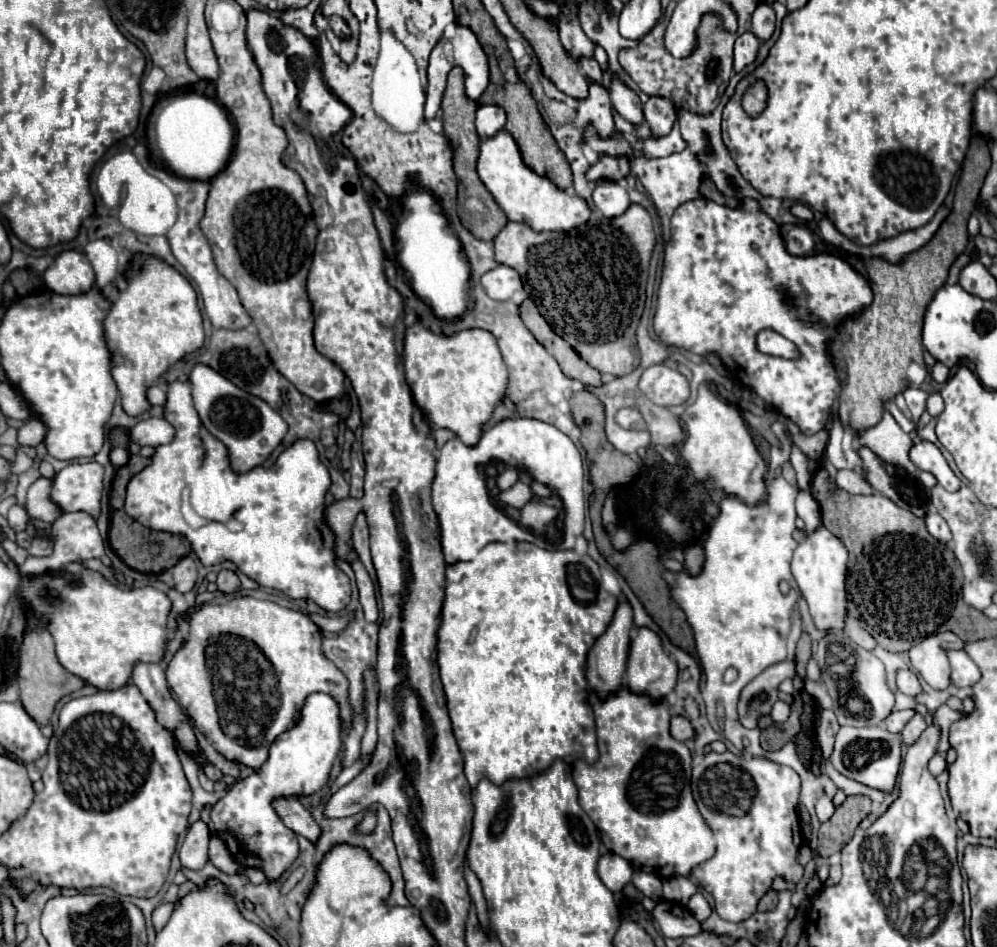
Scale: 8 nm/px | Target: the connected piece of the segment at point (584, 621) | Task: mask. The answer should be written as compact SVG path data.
M490 542L476 554L474 560L446 566L446 598L442 606L442 624L438 630L438 668L448 700L454 736L464 756L464 774L472 788L478 784L482 776L486 776L494 784L502 784L506 778L526 778L538 774L546 770L556 758L562 758L568 764L572 764L578 758L584 758L588 762L598 760L594 716L586 700L588 682L584 678L584 660L588 648L610 624L616 604L618 600L600 584L598 564L588 554L578 554L576 550L544 550L532 542L524 542L524 548L510 548L508 544L500 546L500 542Z

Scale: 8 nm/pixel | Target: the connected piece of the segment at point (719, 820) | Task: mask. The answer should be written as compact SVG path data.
M710 752L694 766L692 792L700 814L716 834L716 854L694 868L692 878L714 896L720 918L730 922L750 918L776 876L802 880L804 868L798 864L802 834L796 812L800 776L792 768L766 758Z

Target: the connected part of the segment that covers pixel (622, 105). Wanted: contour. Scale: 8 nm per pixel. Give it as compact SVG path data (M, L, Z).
M612 74L612 80L610 80L610 98L612 98L612 104L614 104L614 108L616 108L616 112L620 116L624 116L634 126L642 124L642 120L644 120L644 116L642 116L642 102L622 82L622 78L618 74Z

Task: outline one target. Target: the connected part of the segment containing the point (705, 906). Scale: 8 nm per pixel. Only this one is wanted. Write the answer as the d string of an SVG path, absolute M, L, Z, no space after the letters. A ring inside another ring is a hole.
M696 892L696 894L688 900L688 910L690 910L700 922L704 922L704 920L712 914L710 904L706 902L706 898L704 898L700 892Z

